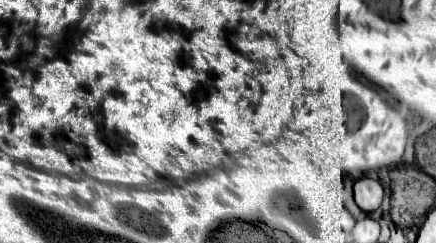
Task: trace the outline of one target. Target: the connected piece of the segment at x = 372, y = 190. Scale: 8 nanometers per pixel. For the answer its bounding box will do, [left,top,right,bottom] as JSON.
[354,178,384,214]

